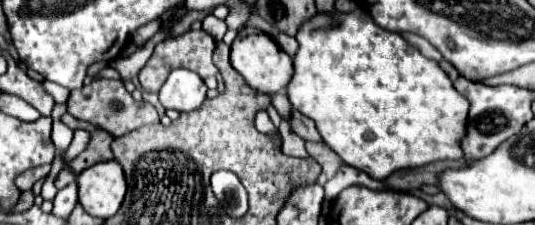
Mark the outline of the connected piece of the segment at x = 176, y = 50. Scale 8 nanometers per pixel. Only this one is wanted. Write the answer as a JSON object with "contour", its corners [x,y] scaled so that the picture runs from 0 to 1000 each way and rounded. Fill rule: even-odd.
{"contour":[[[351,133],[344,142],[340,160],[325,160],[325,169],[314,169],[299,196],[292,196],[288,213],[288,240],[280,249],[280,267],[273,276],[273,293],[262,311],[258,329],[258,356],[265,373],[265,391],[273,409],[295,409],[303,391],[303,373],[310,364],[314,329],[325,311],[325,302],[351,302],[359,320],[366,320],[374,347],[393,347],[393,338],[404,338],[407,329],[407,302],[400,293],[396,276],[396,240],[400,240],[400,213],[404,213],[404,178],[381,142],[381,133]]]}

